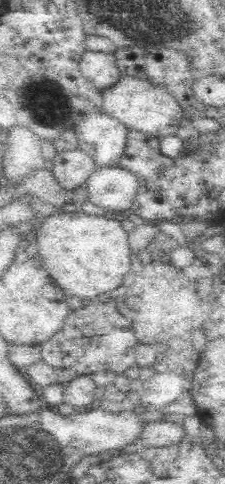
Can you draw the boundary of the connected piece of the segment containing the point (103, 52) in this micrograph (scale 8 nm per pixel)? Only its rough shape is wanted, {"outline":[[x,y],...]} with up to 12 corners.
{"outline":[[95,43],[78,67],[97,89],[122,76],[114,51]]}

